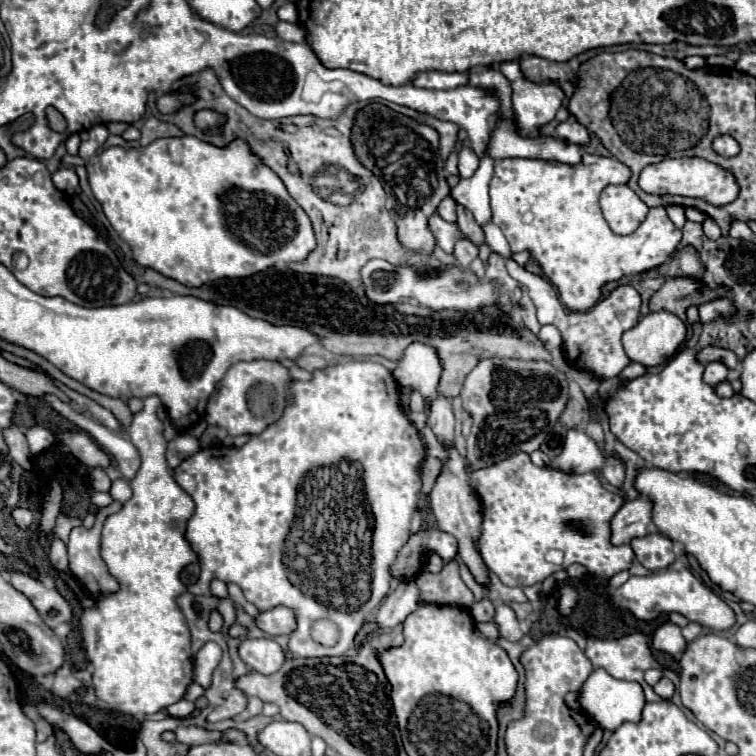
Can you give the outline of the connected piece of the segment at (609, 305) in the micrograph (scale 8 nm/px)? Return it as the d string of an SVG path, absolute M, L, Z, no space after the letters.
M505 258L505 266L507 266L507 272L511 274L511 278L515 278L519 284L525 284L529 298L533 300L533 304L537 308L539 324L541 326L553 324L561 332L563 354L571 368L591 372L595 378L605 380L605 378L619 376L631 364L629 356L625 354L621 336L623 336L623 332L627 332L629 328L633 328L639 322L641 296L633 286L623 284L623 286L613 288L607 298L599 300L587 312L571 312L561 304L555 286L547 278L543 278L535 272L529 272L523 264L517 264L513 258Z

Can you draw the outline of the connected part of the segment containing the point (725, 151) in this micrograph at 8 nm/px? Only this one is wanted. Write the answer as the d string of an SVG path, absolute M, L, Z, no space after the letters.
M717 136L713 140L713 150L717 154L721 154L721 156L731 158L731 156L737 156L739 154L739 144L731 136Z

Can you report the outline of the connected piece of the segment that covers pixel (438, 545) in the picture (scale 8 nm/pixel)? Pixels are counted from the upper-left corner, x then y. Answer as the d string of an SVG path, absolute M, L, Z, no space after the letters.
M437 528L431 530L419 530L417 534L413 534L409 538L409 542L401 548L397 560L391 566L391 574L393 578L399 580L399 576L403 576L403 580L415 578L419 574L419 570L423 568L423 560L429 554L439 554L445 562L453 560L457 556L457 540L447 534L441 532Z

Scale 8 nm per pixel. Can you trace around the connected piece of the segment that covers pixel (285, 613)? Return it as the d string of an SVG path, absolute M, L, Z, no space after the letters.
M277 606L257 616L257 626L271 636L291 634L295 630L295 612L287 606Z

